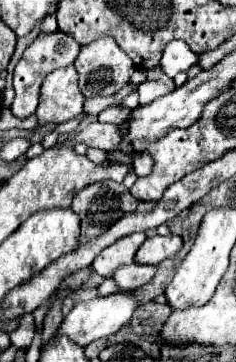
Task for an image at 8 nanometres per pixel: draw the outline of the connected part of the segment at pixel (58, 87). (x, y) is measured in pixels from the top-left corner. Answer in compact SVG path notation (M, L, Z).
M70 65L66 69L56 69L52 71L44 83L42 83L42 91L40 91L40 103L36 109L36 117L38 117L38 128L34 131L39 131L46 123L64 123L72 117L78 117L82 113L82 103L84 103L84 95L78 89L78 73L76 69Z

